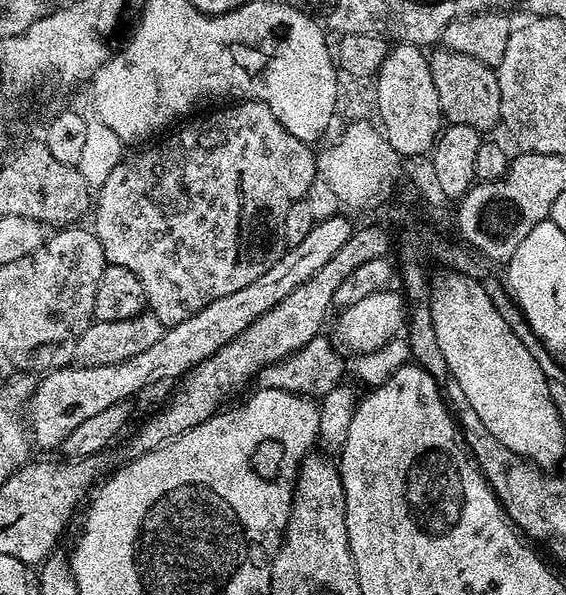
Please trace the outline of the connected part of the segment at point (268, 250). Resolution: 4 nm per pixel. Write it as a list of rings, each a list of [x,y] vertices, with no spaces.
[[[241,100],[236,104],[222,106],[225,106],[222,110],[213,110],[210,114],[195,119],[194,122],[186,121],[184,123],[186,126],[182,130],[177,130],[174,134],[166,133],[164,135],[166,138],[162,142],[154,141],[149,144],[154,146],[149,146],[138,154],[126,153],[121,161],[115,164],[115,168],[111,168],[107,180],[103,180],[100,190],[95,194],[95,205],[91,210],[91,215],[93,214],[91,229],[103,248],[106,263],[119,268],[131,268],[131,272],[139,276],[143,284],[148,313],[154,314],[166,328],[195,316],[195,312],[207,308],[211,300],[219,300],[219,296],[231,296],[231,292],[239,292],[239,288],[247,288],[247,284],[259,280],[259,276],[263,276],[263,272],[267,272],[267,268],[271,268],[271,264],[275,264],[275,260],[279,260],[283,253],[281,233],[283,219],[287,217],[287,208],[302,201],[311,184],[318,181],[314,147],[291,136],[291,132],[287,132],[287,128],[283,128],[283,124],[275,120],[275,112],[271,112],[267,104]]]

